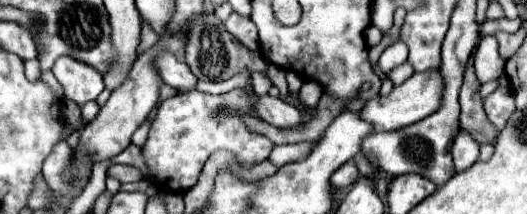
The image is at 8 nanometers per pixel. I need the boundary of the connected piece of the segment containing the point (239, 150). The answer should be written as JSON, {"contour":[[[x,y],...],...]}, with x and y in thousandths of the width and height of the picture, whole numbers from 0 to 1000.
{"contour":[[[368,416],[307,472],[285,584],[281,659],[269,687],[285,818],[300,855],[296,874],[311,874],[311,893],[353,893],[368,874],[391,743],[410,696],[440,706],[459,771],[509,743],[520,678],[509,640],[478,621],[463,584],[463,537],[474,519],[478,463],[467,416],[440,416],[425,444],[395,444]]]}

